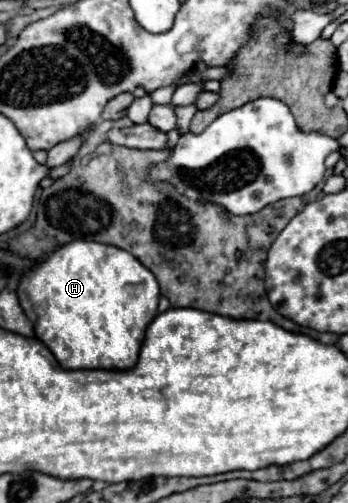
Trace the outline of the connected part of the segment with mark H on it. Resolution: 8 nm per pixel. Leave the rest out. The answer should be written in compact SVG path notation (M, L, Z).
M72 241L52 251L44 261L34 263L18 283L20 303L36 327L36 337L46 343L64 369L120 369L136 365L140 345L150 321L158 315L158 281L132 253L96 243Z

